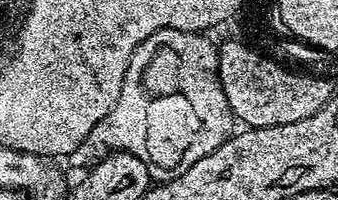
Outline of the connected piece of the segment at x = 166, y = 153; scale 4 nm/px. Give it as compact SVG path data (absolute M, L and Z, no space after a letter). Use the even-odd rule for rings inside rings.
M162 28L141 42L141 51L154 52L140 74L140 81L143 87L154 93L155 99L157 96L159 102L154 113L155 131L149 129L145 134L146 138L153 140L150 166L155 173L162 172L161 175L168 176L185 168L218 149L235 131L234 112L220 86L218 49L215 41L208 37L201 32Z

